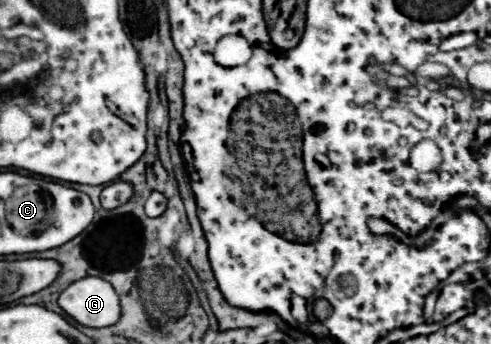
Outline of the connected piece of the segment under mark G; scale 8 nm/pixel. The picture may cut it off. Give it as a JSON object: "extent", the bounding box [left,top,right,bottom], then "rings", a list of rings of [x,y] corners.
{"extent":[58,276,122,328],"rings":[[[98,276],[72,282],[60,294],[58,304],[68,316],[90,328],[112,326],[122,316],[120,296],[110,282]]]}

